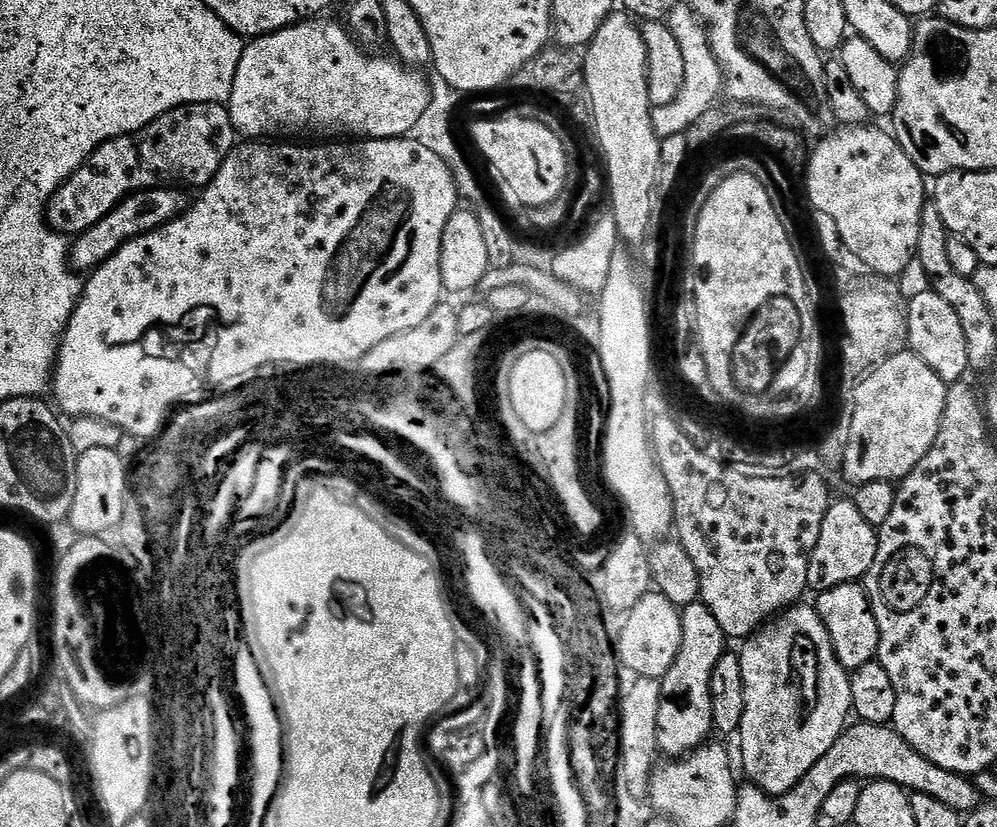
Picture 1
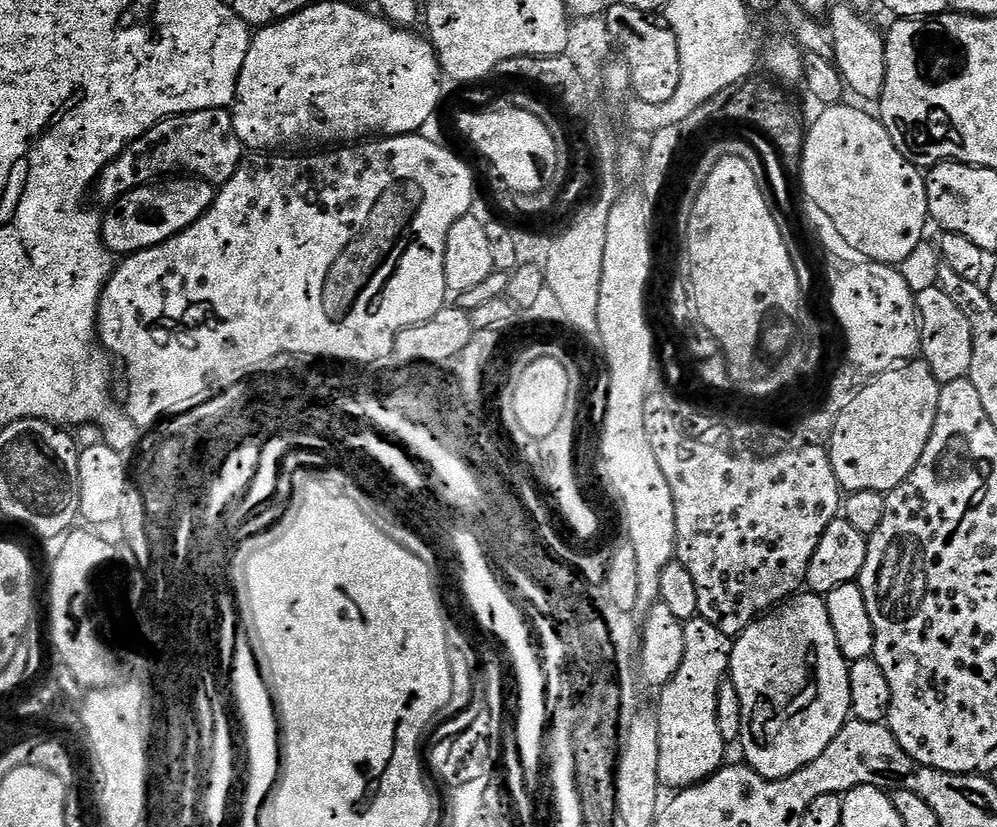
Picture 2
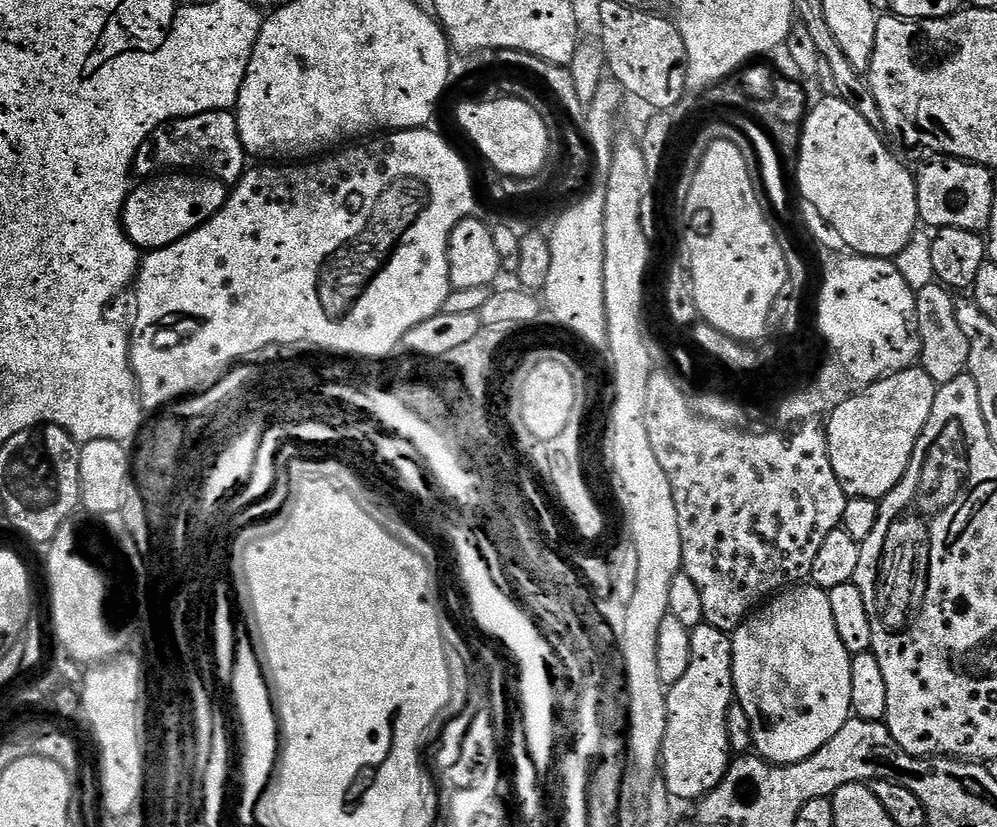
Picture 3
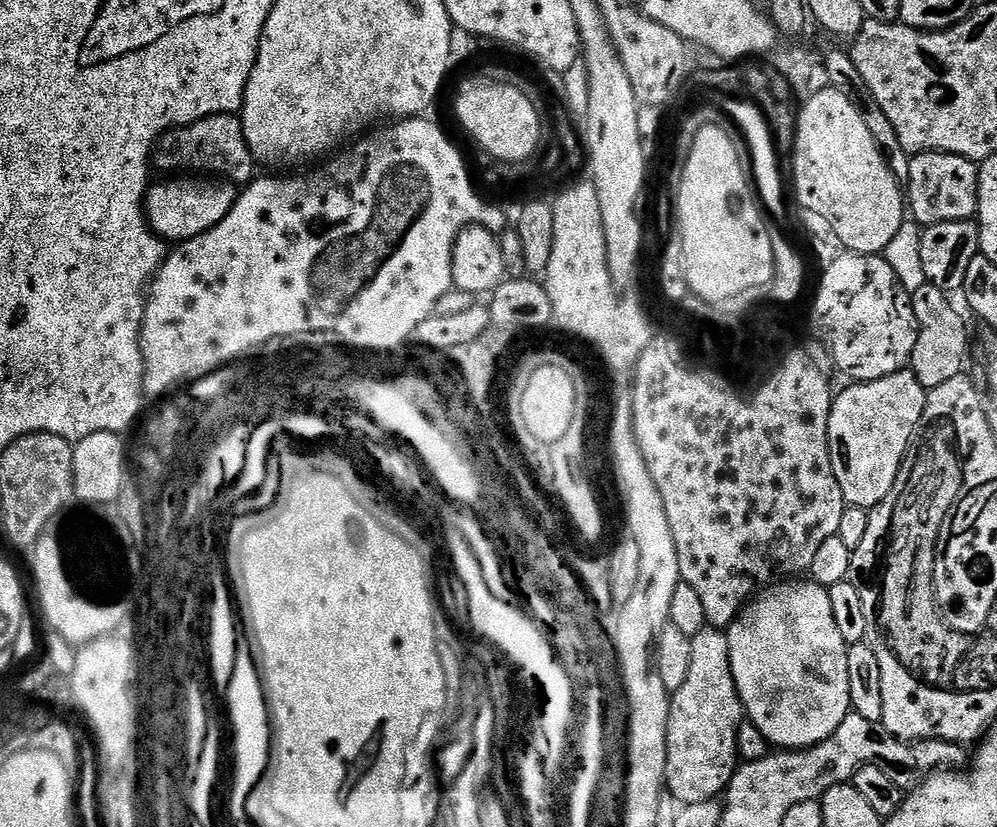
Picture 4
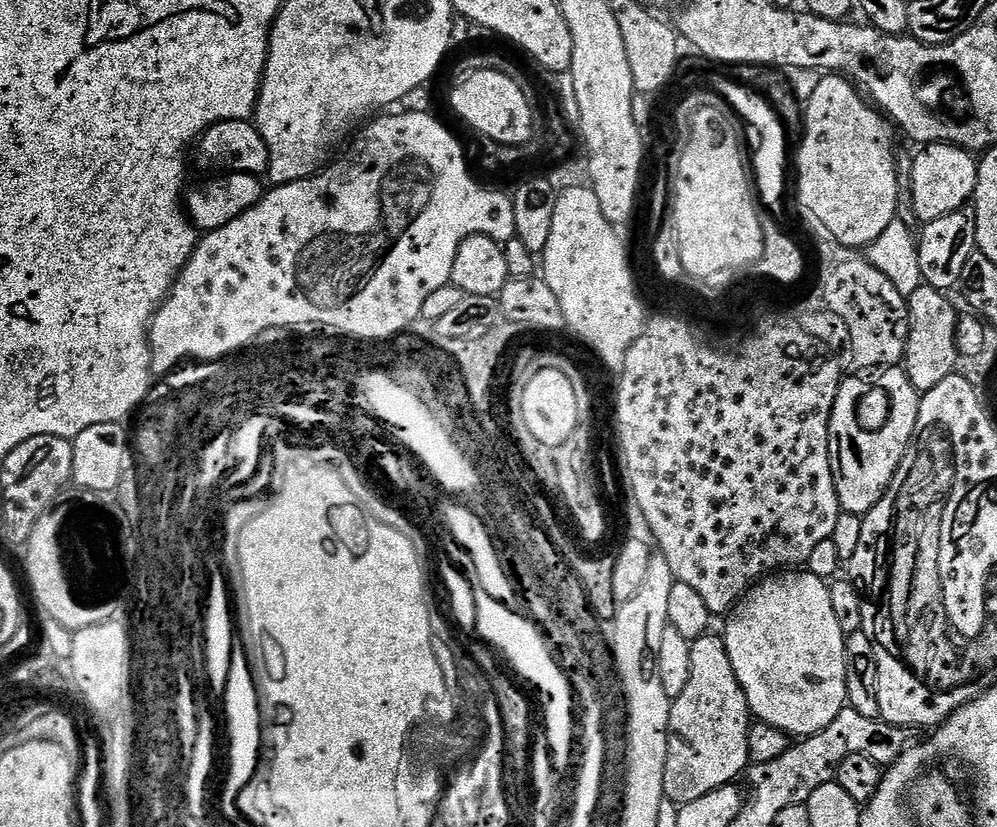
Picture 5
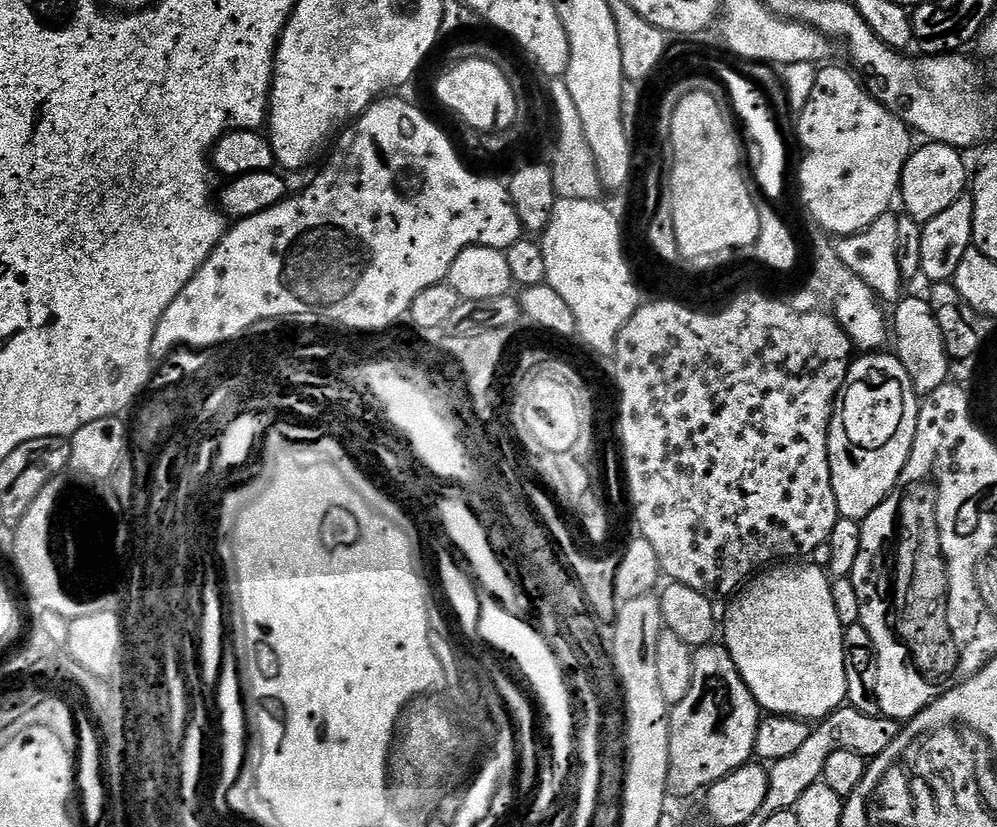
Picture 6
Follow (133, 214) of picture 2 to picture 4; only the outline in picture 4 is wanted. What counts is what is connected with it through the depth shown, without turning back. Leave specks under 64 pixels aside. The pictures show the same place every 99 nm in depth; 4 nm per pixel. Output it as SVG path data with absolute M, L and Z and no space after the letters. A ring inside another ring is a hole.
M184 174L165 180L168 180L165 184L153 183L149 187L144 198L144 216L148 227L168 242L193 240L198 234L206 234L206 230L218 226L218 222L230 214L238 195L237 185L223 178Z

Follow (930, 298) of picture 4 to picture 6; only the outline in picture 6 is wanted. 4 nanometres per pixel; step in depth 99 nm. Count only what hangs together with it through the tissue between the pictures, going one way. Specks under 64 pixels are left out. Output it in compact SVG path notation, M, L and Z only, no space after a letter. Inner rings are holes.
M905 295L895 305L894 316L894 354L902 362L906 374L910 374L910 382L914 386L917 397L930 395L938 386L949 383L950 357L946 350L946 342L942 338L942 330L932 313L931 303L920 296Z

